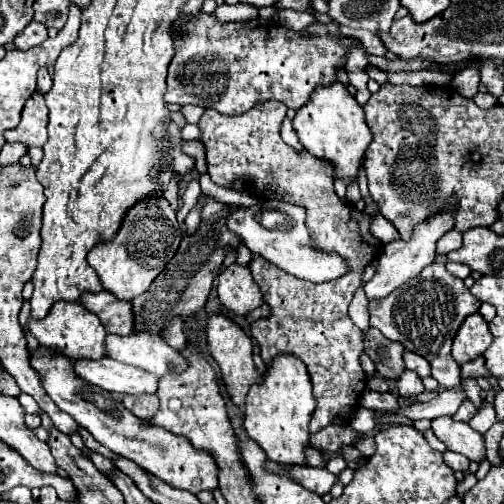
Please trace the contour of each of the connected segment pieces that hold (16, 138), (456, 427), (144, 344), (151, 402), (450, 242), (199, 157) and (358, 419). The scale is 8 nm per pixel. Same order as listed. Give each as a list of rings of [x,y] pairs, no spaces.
[[[35,94],[25,104],[17,130],[5,134],[7,142],[23,142],[25,146],[43,146],[47,142],[47,106],[41,94]]]
[[[435,418],[431,422],[431,428],[435,436],[447,446],[447,450],[459,452],[471,462],[483,462],[487,458],[483,436],[475,432],[469,424],[453,422],[453,418]]]
[[[133,334],[133,336],[109,336],[109,358],[143,368],[151,374],[163,376],[173,364],[175,370],[185,368],[181,354],[171,348],[159,334]]]
[[[141,394],[141,396],[125,396],[123,406],[133,412],[141,420],[149,420],[159,410],[159,398],[155,394]]]
[[[451,230],[451,232],[447,232],[447,234],[437,242],[437,254],[445,256],[447,252],[457,250],[461,244],[463,244],[463,236],[461,236],[461,232]]]
[[[183,142],[183,152],[196,160],[196,170],[199,174],[207,172],[205,150],[199,142]]]
[[[361,406],[357,408],[357,412],[351,418],[351,426],[355,430],[359,430],[361,434],[369,434],[377,424],[375,424],[375,416],[383,416],[381,412],[373,412],[373,410],[361,410]]]

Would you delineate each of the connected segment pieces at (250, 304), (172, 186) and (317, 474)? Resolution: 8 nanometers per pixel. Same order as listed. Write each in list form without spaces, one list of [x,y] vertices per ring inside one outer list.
[[[231,264],[219,274],[219,300],[221,304],[237,316],[247,316],[261,304],[265,304],[261,288],[251,276],[249,268]]]
[[[177,174],[171,178],[164,192],[164,197],[168,200],[171,207],[176,211],[178,208],[178,185]]]
[[[269,462],[269,470],[277,472],[277,474],[285,474],[289,480],[299,482],[301,486],[305,486],[307,490],[311,490],[319,496],[329,494],[333,484],[339,482],[339,478],[325,468],[311,468],[311,466],[295,468],[295,466],[281,466],[281,464],[275,464],[275,462]]]

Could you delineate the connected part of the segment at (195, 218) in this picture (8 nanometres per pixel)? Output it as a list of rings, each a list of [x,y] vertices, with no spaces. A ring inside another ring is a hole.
[[[199,201],[195,208],[193,208],[187,218],[185,219],[185,224],[187,227],[187,235],[193,234],[193,232],[196,232],[199,228],[199,224],[201,223],[201,208],[203,207],[204,203],[203,201]]]

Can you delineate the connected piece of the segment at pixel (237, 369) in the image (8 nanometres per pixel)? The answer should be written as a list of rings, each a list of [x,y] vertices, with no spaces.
[[[211,316],[209,324],[207,324],[207,342],[209,342],[211,356],[215,358],[215,362],[221,368],[221,380],[227,388],[227,394],[231,396],[231,402],[235,406],[239,406],[241,410],[245,410],[245,396],[247,396],[249,388],[263,380],[261,372],[255,368],[255,362],[253,362],[251,340],[233,320],[229,320],[225,316]]]

